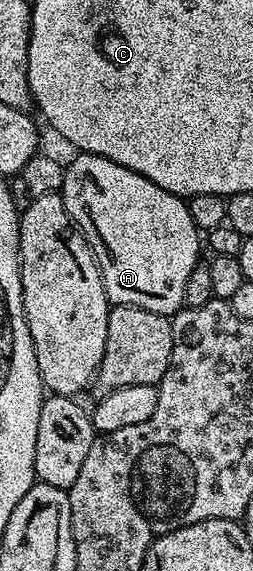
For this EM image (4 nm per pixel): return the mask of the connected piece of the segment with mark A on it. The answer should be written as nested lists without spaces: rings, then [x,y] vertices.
[[[86,153],[74,157],[76,159],[71,164],[68,162],[64,166],[61,194],[72,223],[82,231],[95,255],[108,300],[115,305],[149,309],[158,315],[174,315],[184,306],[185,281],[201,261],[201,232],[197,225],[193,225],[186,202],[161,189],[161,185],[153,185],[149,177],[141,177],[141,173],[125,169],[125,165],[117,165],[117,161],[109,161],[109,157]]]

